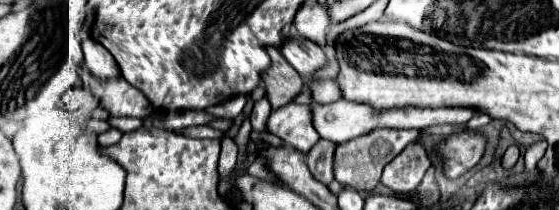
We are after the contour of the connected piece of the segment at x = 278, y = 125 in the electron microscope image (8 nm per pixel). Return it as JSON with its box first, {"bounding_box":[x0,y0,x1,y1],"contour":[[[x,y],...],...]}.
{"bounding_box":[267,103,319,163],"contour":[[[287,103],[277,111],[273,109],[267,119],[267,131],[301,151],[305,163],[308,159],[307,151],[319,141],[319,133],[311,123],[311,107],[299,103]]]}

